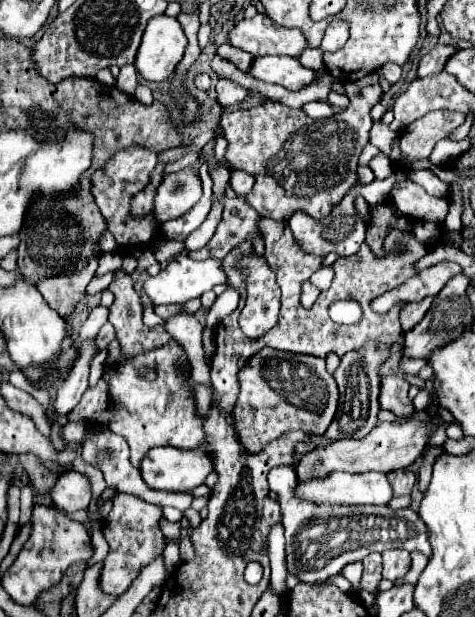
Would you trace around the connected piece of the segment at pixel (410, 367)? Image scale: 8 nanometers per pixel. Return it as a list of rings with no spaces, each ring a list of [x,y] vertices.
[[[403,356],[403,358],[401,358],[401,364],[399,364],[399,370],[401,370],[403,374],[407,374],[407,376],[415,376],[423,366],[425,366],[423,360],[415,360],[415,358]]]

